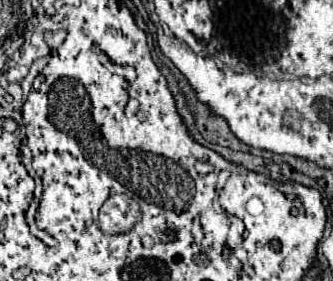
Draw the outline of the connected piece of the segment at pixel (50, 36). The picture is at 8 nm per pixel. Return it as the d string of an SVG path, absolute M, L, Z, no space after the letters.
M59 30L56 32L46 32L44 38L49 45L50 52L54 52L63 43L67 32L65 30Z

